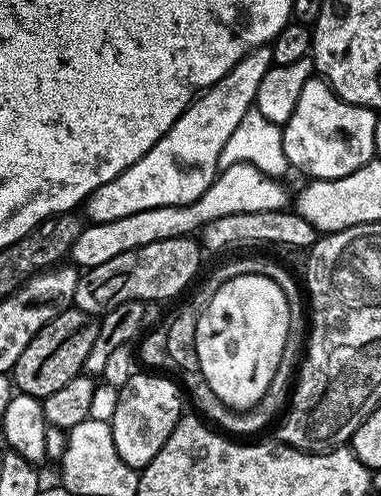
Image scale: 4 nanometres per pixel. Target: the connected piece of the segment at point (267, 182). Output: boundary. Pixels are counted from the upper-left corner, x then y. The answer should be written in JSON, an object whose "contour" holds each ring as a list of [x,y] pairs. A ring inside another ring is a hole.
{"contour":[[[237,162],[232,167],[220,170],[213,184],[209,184],[209,188],[205,188],[205,192],[201,192],[201,196],[189,204],[149,208],[145,212],[133,212],[133,216],[121,216],[121,220],[84,225],[81,236],[77,236],[77,244],[73,244],[71,249],[70,261],[79,268],[105,264],[105,260],[113,260],[113,256],[121,256],[121,252],[129,252],[145,244],[194,235],[207,223],[221,220],[221,216],[286,210],[289,206],[287,190],[281,183],[278,177],[263,174],[251,163]]]}

